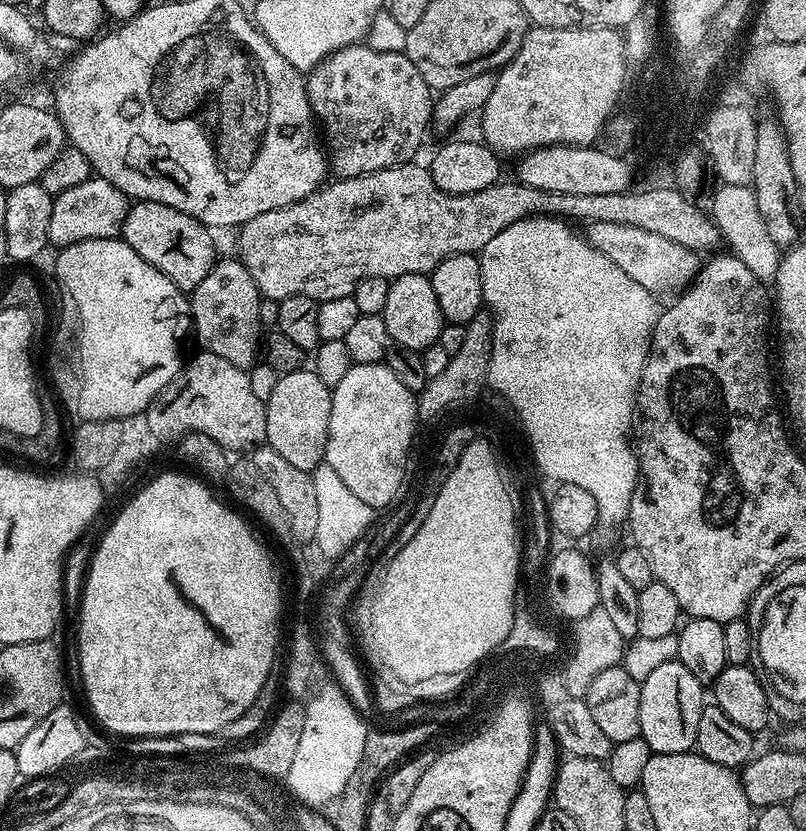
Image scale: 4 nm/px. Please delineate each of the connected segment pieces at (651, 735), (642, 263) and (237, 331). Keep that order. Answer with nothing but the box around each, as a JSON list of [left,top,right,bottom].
[[640,660,706,754],[586,222,701,294],[190,259,262,369]]

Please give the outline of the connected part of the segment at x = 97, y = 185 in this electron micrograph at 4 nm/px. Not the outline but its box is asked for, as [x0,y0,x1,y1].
[49,175,130,249]

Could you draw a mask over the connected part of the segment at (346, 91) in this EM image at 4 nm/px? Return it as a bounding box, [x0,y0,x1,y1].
[306,43,434,180]

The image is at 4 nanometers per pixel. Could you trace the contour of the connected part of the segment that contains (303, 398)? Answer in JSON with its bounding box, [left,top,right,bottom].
[264,370,332,473]

